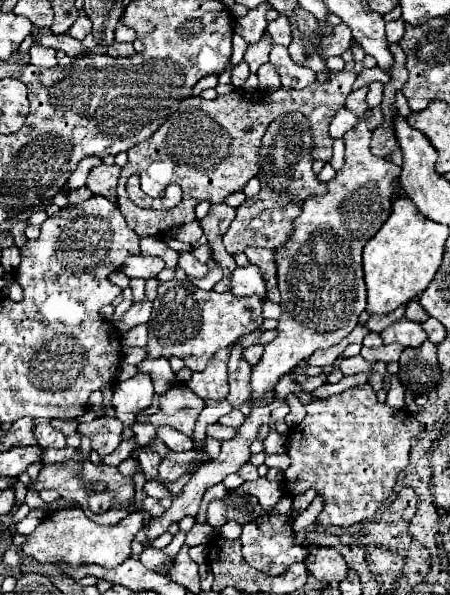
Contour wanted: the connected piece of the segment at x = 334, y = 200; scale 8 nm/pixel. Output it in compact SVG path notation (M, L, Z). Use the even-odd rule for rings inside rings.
M355 91L347 97L347 109L355 113L357 125L343 135L345 141L345 165L337 171L337 175L327 183L327 193L321 197L309 197L301 205L301 215L293 219L293 233L291 237L275 249L275 263L277 263L277 287L281 293L281 309L283 315L279 317L277 337L265 345L265 353L259 365L253 367L251 373L251 401L257 401L265 391L273 389L275 383L289 373L299 361L311 357L317 349L329 349L337 345L343 337L347 337L353 327L359 323L359 315L365 311L367 295L365 295L365 281L363 281L363 265L361 253L365 243L379 231L379 227L387 221L391 213L393 199L401 193L399 173L401 167L395 163L375 157L371 153L371 135L373 129L367 127L367 113L371 111L367 103L367 93Z

